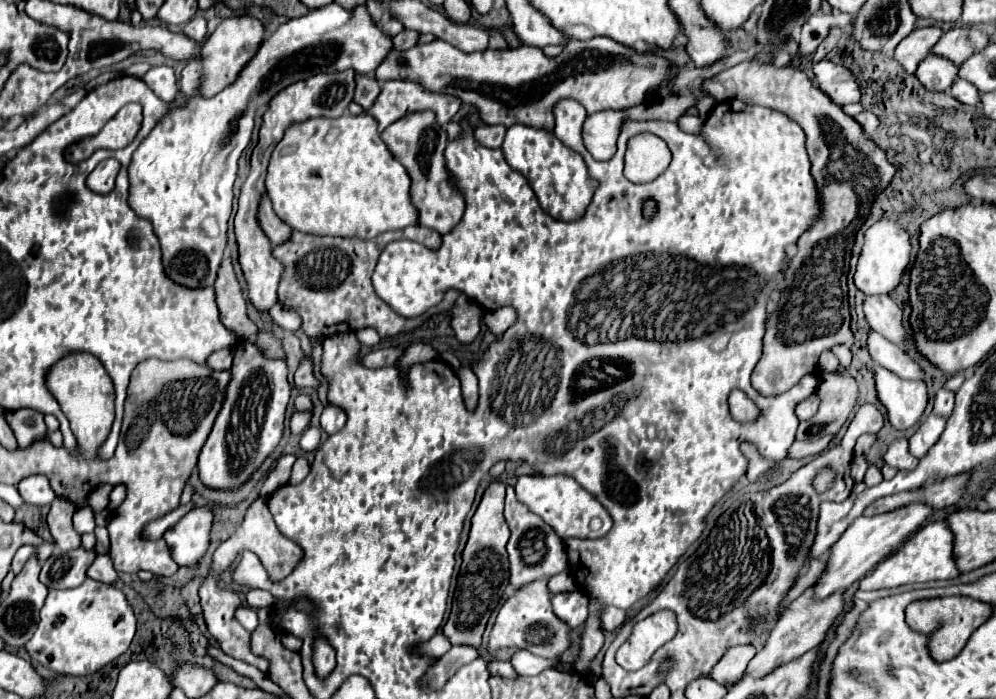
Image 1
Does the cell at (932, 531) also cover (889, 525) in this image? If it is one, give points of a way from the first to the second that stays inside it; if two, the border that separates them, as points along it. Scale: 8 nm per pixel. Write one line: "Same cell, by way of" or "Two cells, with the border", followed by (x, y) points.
Two cells, with the border (866, 575), (873, 571), (873, 568), (876, 568), (882, 559), (885, 559), (890, 553), (901, 547), (901, 544), (910, 535), (916, 533), (929, 520)

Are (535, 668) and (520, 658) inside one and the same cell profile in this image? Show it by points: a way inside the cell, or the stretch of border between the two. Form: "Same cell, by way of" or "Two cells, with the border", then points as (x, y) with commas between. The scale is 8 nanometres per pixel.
Same cell, by way of (527, 666)

